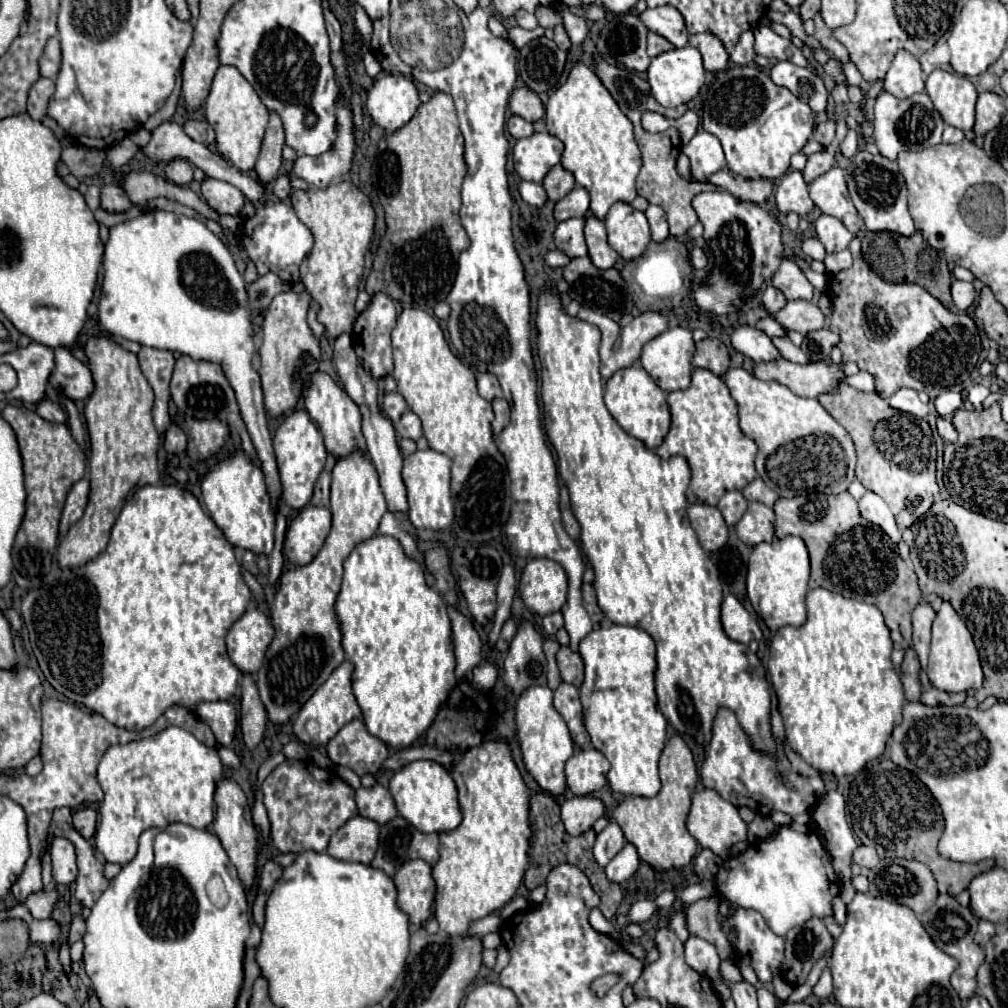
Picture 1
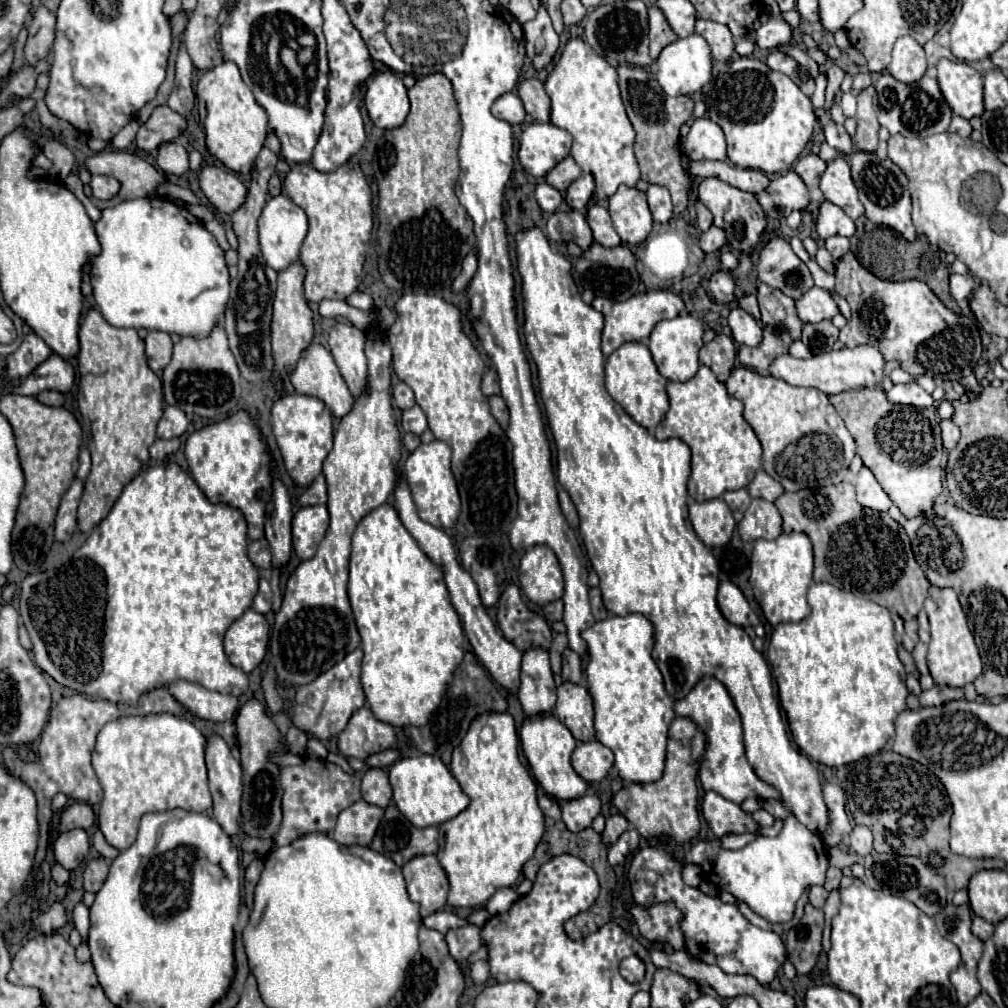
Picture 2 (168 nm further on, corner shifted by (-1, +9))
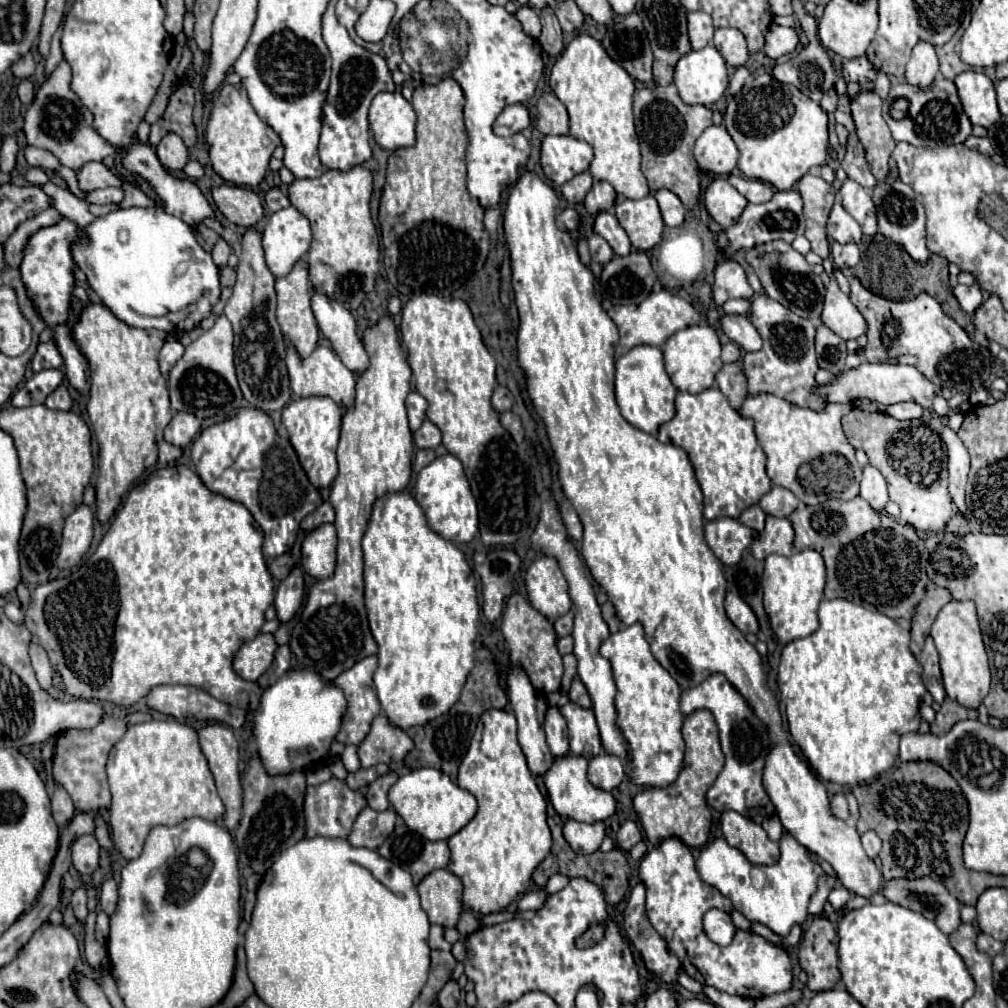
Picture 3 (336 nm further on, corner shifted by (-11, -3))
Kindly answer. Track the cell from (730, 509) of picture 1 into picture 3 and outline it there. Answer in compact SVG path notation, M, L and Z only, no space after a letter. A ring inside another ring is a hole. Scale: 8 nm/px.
M751 506L751 508L747 508L747 510L741 514L739 522L743 522L745 526L749 526L749 528L755 530L755 532L761 532L761 530L763 530L763 524L765 524L765 518L767 518L767 514L765 514L759 506Z

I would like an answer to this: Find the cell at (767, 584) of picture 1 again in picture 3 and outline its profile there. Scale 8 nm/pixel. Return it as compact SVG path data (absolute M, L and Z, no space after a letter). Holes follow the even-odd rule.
M803 550L791 556L771 554L765 558L763 604L765 604L765 612L769 616L771 628L781 644L809 636L819 628L817 606L823 600L823 588L825 588L825 564L819 552Z

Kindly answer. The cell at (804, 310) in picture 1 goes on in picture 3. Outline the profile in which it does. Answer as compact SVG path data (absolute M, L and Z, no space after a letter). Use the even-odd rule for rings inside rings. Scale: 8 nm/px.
M829 258L823 260L823 268L831 276L831 284L825 294L821 320L823 324L827 324L827 328L831 328L843 340L857 340L859 336L867 334L867 322L861 316L861 312L853 306L849 296L839 290L837 280L833 278L833 262Z

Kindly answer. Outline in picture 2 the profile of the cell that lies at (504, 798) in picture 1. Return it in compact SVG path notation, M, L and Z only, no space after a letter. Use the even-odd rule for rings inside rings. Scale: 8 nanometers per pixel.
M491 712L485 716L477 716L471 722L467 736L461 740L461 744L453 752L451 774L461 784L461 790L471 798L471 804L459 816L455 816L439 826L441 840L445 840L445 848L443 848L443 852L441 850L437 852L437 860L449 878L447 904L451 908L483 906L489 902L489 898L497 890L515 886L515 882L523 870L523 864L533 856L533 852L545 832L543 812L537 804L537 784L535 784L533 776L529 774L529 770L519 762L517 748L519 748L519 740L517 740L515 722L513 722L511 714ZM481 729L493 729L495 732L493 742L488 730Z

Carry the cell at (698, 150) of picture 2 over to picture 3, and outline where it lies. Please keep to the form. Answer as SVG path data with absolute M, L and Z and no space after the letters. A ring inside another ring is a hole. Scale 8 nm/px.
M709 126L695 142L695 160L705 172L729 174L737 166L737 146L725 126Z

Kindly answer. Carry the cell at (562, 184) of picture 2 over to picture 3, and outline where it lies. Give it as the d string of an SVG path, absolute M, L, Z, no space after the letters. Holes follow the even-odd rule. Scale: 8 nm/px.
M581 172L579 176L575 176L573 180L569 180L567 184L561 186L561 194L569 202L569 206L575 206L575 204L581 204L585 200L585 196L592 186L593 178L591 178L591 174Z

